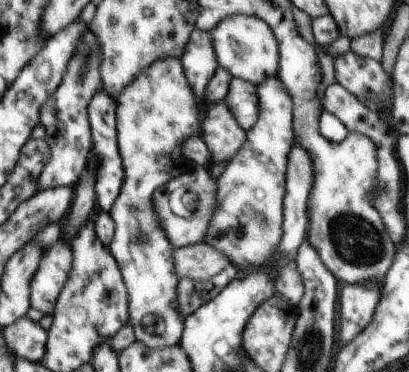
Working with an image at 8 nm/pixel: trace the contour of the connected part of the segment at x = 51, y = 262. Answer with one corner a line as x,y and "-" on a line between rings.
56,241
44,251
38,270
30,283
32,308
52,315
58,297
68,280
73,261
70,244

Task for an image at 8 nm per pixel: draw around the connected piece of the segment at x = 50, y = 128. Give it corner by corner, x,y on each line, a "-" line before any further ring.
88,28
83,34
83,41
79,42
74,58
67,66
66,76
64,76
62,84
52,98
46,102
46,106
41,109
41,124
46,127
44,140
49,144
51,150
48,164
43,166
38,179
38,184
42,190
54,187
74,188
84,176
93,149
88,104
91,104
96,93
103,90
102,64
103,48
101,42
98,40
98,36

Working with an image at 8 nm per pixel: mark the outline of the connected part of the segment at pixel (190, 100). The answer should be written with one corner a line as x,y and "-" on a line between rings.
164,57
147,66
116,96
116,126
118,148
124,162
124,184
120,196
109,210
115,220
115,238
109,249
118,263
123,281
127,286
129,304
129,323
135,330
137,341
143,342
152,349
172,348
182,341
186,318
180,314
178,298
179,278
175,273
174,250
163,227
159,224
159,216
155,213
154,194
172,178
184,173
193,172
194,162
183,155
181,146
192,135
198,135
202,129
202,111
195,101
195,93
187,81
186,71
181,59

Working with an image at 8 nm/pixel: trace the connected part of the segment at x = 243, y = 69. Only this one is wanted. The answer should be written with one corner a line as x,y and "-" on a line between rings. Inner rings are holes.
234,15
212,29
214,52
219,66
223,66
236,78
260,85
272,77
278,78
279,42
267,22
252,15

